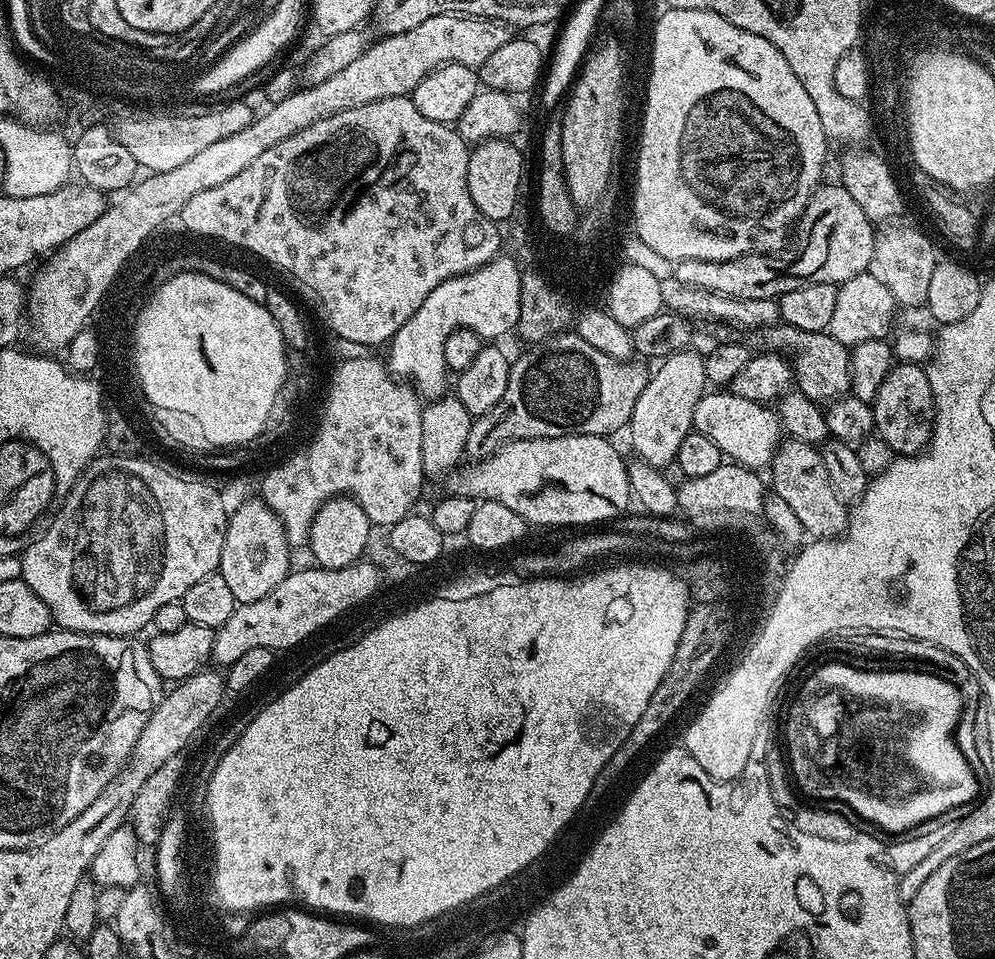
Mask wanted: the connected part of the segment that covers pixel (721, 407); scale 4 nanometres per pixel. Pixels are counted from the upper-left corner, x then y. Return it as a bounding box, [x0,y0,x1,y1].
[692,390,782,470]

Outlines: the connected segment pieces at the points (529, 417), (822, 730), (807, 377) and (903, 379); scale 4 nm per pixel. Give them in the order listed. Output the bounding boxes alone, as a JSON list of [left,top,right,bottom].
[[466,331,650,461],[784,663,978,833],[759,322,852,406],[871,363,936,456]]

